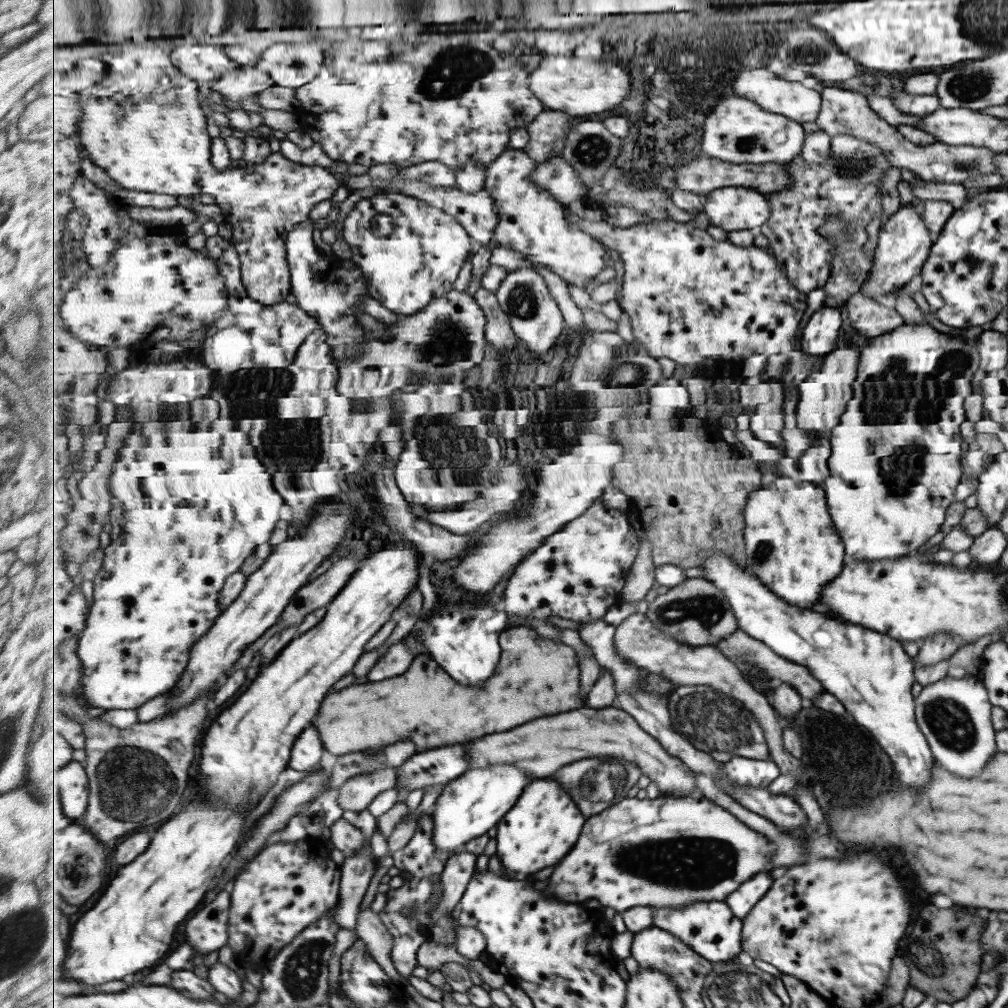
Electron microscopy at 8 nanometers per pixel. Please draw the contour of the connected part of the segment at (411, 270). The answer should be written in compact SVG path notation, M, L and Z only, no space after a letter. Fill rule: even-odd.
M385 191L362 199L347 214L343 240L352 247L351 263L365 274L370 296L399 316L422 313L431 302L450 293L461 268L475 256L471 252L474 239L455 215L424 200ZM381 214L395 218L395 230L387 238L377 236L371 224Z

